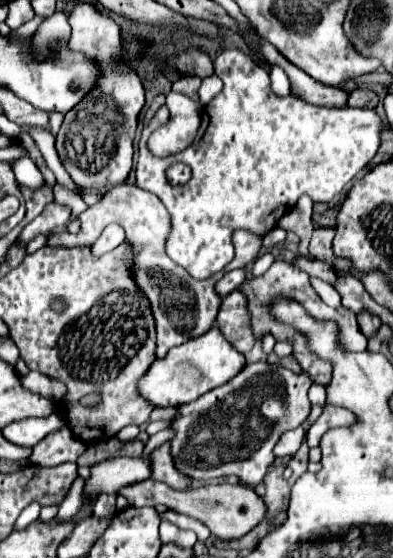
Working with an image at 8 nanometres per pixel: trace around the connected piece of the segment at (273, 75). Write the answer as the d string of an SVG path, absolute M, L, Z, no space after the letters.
M270 66L270 88L274 90L274 94L278 96L286 96L290 94L290 82L288 82L288 76L284 74L282 68L278 66Z

